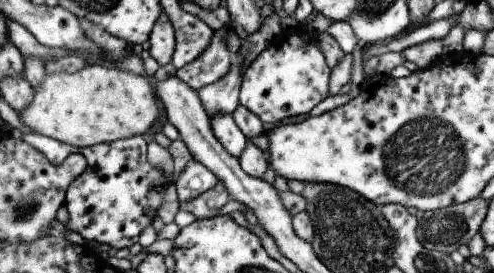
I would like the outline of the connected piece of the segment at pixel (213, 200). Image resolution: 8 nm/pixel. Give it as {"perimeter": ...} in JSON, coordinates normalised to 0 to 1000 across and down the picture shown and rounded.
{"perimeter":[[[441,663],[427,696],[364,751],[368,769],[387,777],[399,802],[427,802],[443,791],[443,769],[468,733],[460,685]]]}

